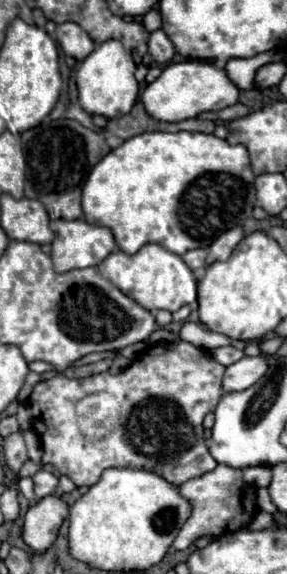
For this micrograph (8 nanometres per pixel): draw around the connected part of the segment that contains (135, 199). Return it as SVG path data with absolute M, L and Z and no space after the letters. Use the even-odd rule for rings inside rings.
M177 131L177 133L141 133L135 135L131 139L127 139L125 143L121 143L117 149L113 149L107 157L103 157L103 161L99 161L95 165L95 169L91 171L85 187L83 187L83 213L85 213L85 221L93 223L93 225L103 225L109 227L115 235L117 247L125 253L137 253L143 245L147 243L157 243L163 245L165 249L169 249L171 253L183 255L189 249L197 249L197 247L209 247L219 235L223 235L227 229L233 229L235 225L243 225L245 219L251 217L251 211L255 207L255 175L251 171L249 165L249 155L247 149L243 145L231 145L225 139L219 139L215 135L207 135L207 133L191 133L191 131Z

